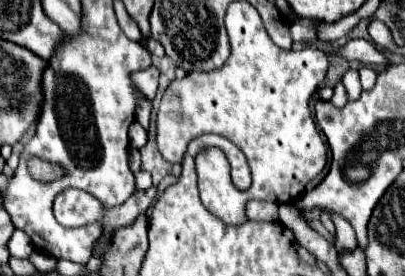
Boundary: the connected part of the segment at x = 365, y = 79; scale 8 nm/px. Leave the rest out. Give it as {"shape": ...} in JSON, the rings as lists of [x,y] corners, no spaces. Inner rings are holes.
{"shape":[[[362,66],[362,68],[358,70],[358,74],[360,74],[362,90],[372,90],[374,84],[376,84],[376,72],[374,72],[372,68],[368,68],[368,66]]]}

